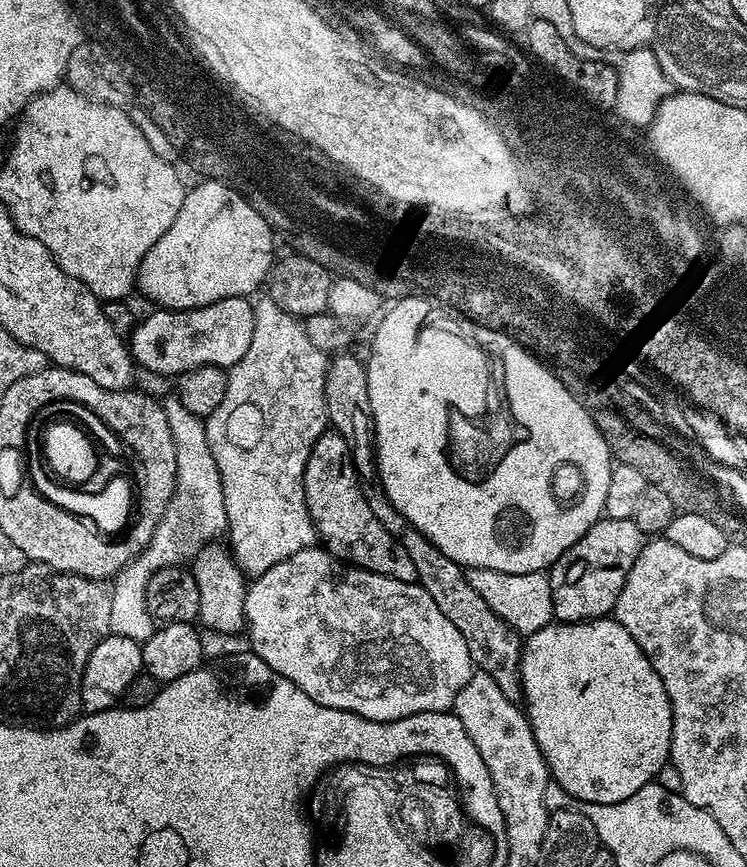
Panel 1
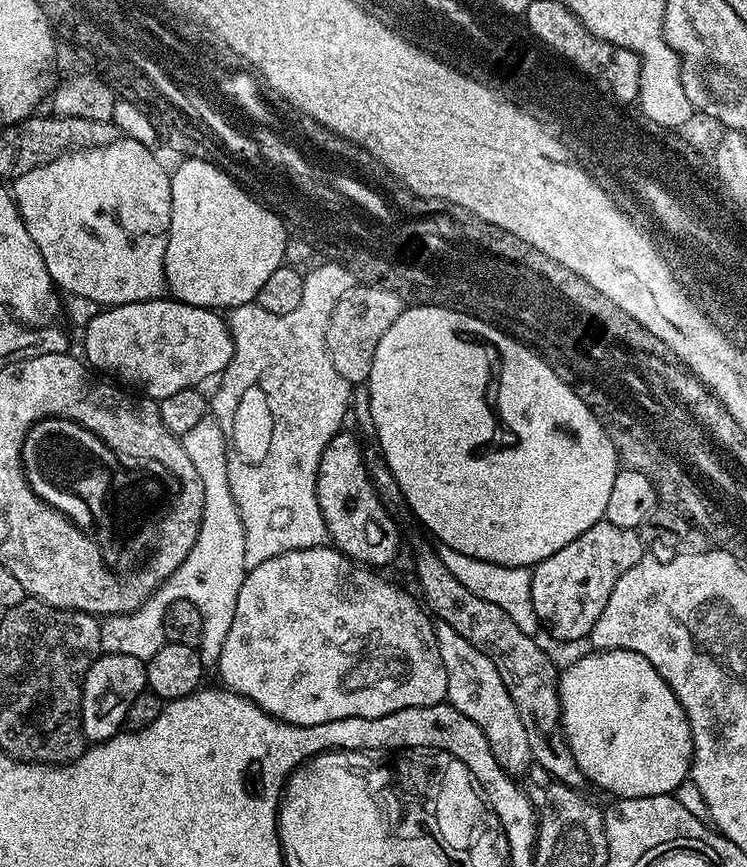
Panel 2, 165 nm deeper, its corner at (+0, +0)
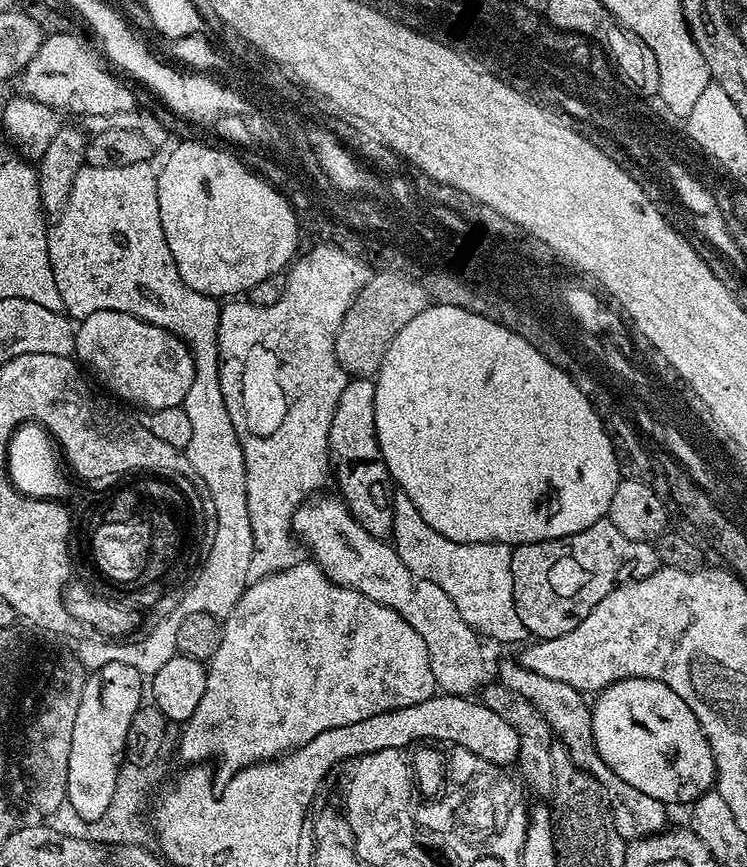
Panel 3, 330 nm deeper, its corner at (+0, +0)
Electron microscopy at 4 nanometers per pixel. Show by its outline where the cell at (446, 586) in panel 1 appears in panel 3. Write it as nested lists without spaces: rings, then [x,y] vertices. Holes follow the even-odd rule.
[[[515,659],[501,662],[498,680],[514,690],[514,694],[522,694],[526,702],[536,707],[538,714],[542,714],[542,718],[546,718],[546,722],[552,727],[553,737],[564,744],[570,758],[574,758],[574,766],[578,766],[586,774],[590,774],[594,782],[598,782],[601,792],[610,801],[612,829],[625,842],[645,840],[648,836],[665,831],[669,812],[666,805],[658,798],[650,798],[650,794],[642,794],[642,790],[630,786],[630,782],[625,782],[623,778],[618,778],[618,774],[614,774],[614,770],[610,770],[610,766],[602,762],[602,754],[598,754],[598,746],[594,742],[592,710],[589,701],[584,701],[587,700],[585,693],[574,690],[574,686],[566,682],[534,674],[534,670],[526,670],[526,666],[522,666]]]

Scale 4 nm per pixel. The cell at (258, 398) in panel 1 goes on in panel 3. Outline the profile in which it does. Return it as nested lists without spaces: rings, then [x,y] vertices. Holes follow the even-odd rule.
[[[320,242],[315,246],[317,248],[310,249],[304,257],[301,255],[287,269],[288,285],[282,298],[278,298],[278,302],[274,302],[274,306],[254,306],[247,298],[232,298],[221,307],[218,318],[216,341],[218,342],[218,362],[220,363],[220,385],[226,402],[226,410],[230,414],[230,422],[234,422],[234,430],[238,434],[238,442],[242,446],[242,458],[246,462],[246,506],[250,510],[250,530],[254,534],[254,554],[250,558],[249,581],[260,580],[263,576],[269,576],[271,572],[280,572],[282,569],[298,563],[298,556],[296,556],[298,540],[292,530],[292,519],[305,500],[323,489],[320,487],[324,484],[324,475],[329,475],[330,422],[334,418],[334,410],[338,410],[338,398],[342,398],[342,390],[346,390],[350,379],[339,365],[338,358],[335,357],[335,336],[337,330],[342,326],[342,318],[346,318],[348,305],[354,302],[354,298],[360,293],[362,286],[366,286],[370,268],[354,254],[346,254],[346,250],[336,248],[330,243]]]

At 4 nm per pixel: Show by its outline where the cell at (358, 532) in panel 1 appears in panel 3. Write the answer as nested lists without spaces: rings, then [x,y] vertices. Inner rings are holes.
[[[349,379],[346,390],[342,390],[342,398],[338,398],[338,410],[334,410],[334,418],[330,422],[328,458],[334,476],[336,472],[336,484],[340,487],[338,495],[358,526],[372,536],[388,538],[394,522],[394,485],[376,441],[375,397],[375,379]]]

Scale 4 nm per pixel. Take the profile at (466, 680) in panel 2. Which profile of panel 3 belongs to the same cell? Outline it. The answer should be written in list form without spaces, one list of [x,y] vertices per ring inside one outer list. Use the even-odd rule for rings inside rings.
[[[320,494],[315,498],[305,500],[292,519],[293,533],[298,534],[303,547],[305,544],[312,551],[311,559],[319,564],[321,570],[334,583],[358,590],[362,594],[366,594],[366,598],[374,598],[374,602],[387,608],[393,608],[398,614],[402,614],[402,618],[406,618],[406,622],[410,622],[410,626],[414,626],[414,630],[418,630],[422,642],[426,642],[426,654],[430,654],[430,670],[434,670],[436,686],[441,693],[467,697],[479,693],[490,680],[488,664],[484,661],[483,650],[480,649],[479,638],[481,639],[481,637],[478,635],[477,629],[471,628],[462,618],[462,614],[458,614],[458,606],[454,606],[454,602],[450,602],[450,594],[446,594],[446,590],[434,586],[434,582],[430,582],[428,578],[418,578],[418,574],[414,574],[406,566],[406,562],[402,562],[402,558],[398,558],[391,543],[362,530],[362,526],[358,526],[358,522],[350,514],[350,510],[339,495],[324,495]]]

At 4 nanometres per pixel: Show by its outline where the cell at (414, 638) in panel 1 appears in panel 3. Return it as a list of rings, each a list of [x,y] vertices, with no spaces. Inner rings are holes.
[[[298,562],[294,566],[282,569],[280,572],[271,572],[269,576],[263,576],[260,580],[251,581],[248,587],[245,588],[244,593],[238,598],[234,610],[230,610],[230,614],[223,617],[222,623],[224,629],[222,630],[222,642],[218,646],[218,650],[214,650],[212,659],[207,661],[206,664],[208,669],[208,673],[206,674],[206,690],[203,692],[202,699],[199,700],[198,706],[194,709],[192,717],[183,721],[182,724],[184,733],[180,736],[180,756],[184,760],[188,760],[184,762],[196,766],[201,762],[208,762],[204,760],[217,760],[217,762],[228,771],[228,774],[235,774],[239,772],[241,768],[248,768],[250,765],[257,762],[267,762],[277,759],[285,754],[290,754],[295,748],[300,748],[306,742],[310,742],[310,738],[318,738],[318,734],[322,734],[326,730],[334,730],[338,726],[350,726],[350,722],[362,722],[366,718],[374,718],[374,714],[382,714],[383,712],[398,710],[399,708],[405,708],[406,706],[418,706],[418,702],[426,702],[431,696],[437,695],[438,689],[436,686],[436,679],[434,678],[434,670],[430,670],[430,654],[426,654],[426,642],[422,642],[418,630],[414,630],[414,626],[410,626],[410,622],[406,622],[406,618],[402,618],[402,614],[398,614],[393,608],[387,608],[378,602],[374,602],[374,598],[366,598],[366,594],[362,594],[358,590],[345,588],[343,584],[334,583],[331,578],[321,570],[319,564],[315,562],[307,563],[308,564]]]

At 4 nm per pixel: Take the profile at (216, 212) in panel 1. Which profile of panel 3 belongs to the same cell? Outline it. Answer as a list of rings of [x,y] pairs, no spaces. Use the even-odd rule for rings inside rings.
[[[178,144],[171,149],[173,152],[165,158],[164,165],[159,165],[156,181],[158,182],[158,210],[162,218],[162,230],[166,234],[166,246],[170,246],[170,254],[174,254],[174,266],[178,266],[178,274],[182,282],[186,282],[190,290],[198,290],[198,294],[217,298],[236,298],[241,294],[247,294],[254,286],[258,286],[262,278],[273,276],[276,272],[284,272],[293,263],[297,255],[296,247],[300,244],[300,236],[302,237],[301,224],[296,219],[296,210],[292,207],[289,197],[272,187],[264,177],[257,176],[239,156],[223,147],[211,148],[208,144]]]

